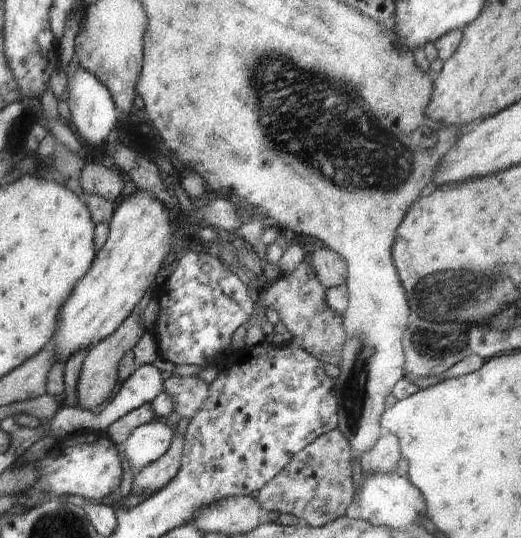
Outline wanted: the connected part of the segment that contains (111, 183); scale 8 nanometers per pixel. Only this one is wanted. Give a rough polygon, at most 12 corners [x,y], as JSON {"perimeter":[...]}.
{"perimeter":[[99,163],[85,164],[80,182],[86,194],[112,202],[123,176]]}

